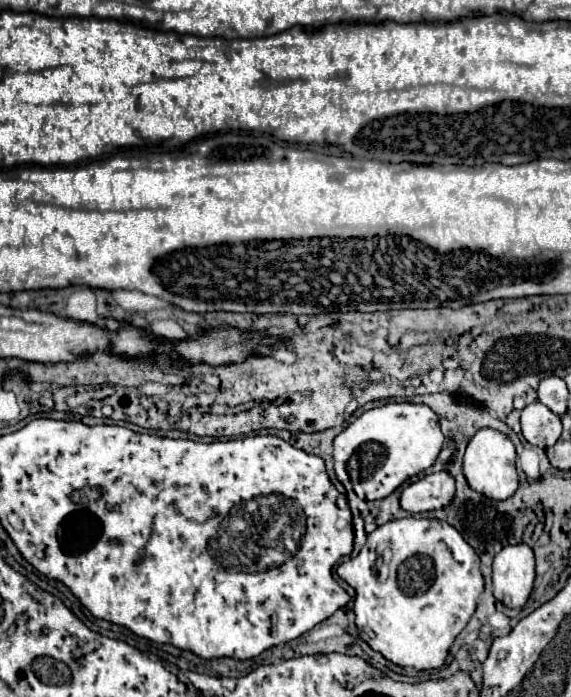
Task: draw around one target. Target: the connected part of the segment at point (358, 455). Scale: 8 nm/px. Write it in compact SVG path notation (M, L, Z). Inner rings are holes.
M390 402L390 404L384 404L384 406L378 406L378 408L372 408L372 410L366 410L360 418L356 418L344 432L340 432L336 438L334 438L334 470L336 470L336 474L338 474L338 478L340 478L340 464L342 464L342 468L346 470L346 472L350 472L350 479L353 485L353 490L356 495L362 499L367 501L380 500L380 498L386 498L388 494L392 494L406 478L412 478L412 476L416 476L418 472L422 472L422 470L426 470L426 468L430 468L434 462L436 462L436 458L438 458L438 454L440 454L440 448L442 448L442 442L444 442L444 436L442 436L442 432L440 432L440 424L438 424L438 416L432 412L432 408L430 406L426 406L426 404L410 404L410 402Z

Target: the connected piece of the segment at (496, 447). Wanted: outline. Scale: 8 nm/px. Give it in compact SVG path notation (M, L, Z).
M480 428L468 442L468 448L464 454L464 476L472 490L492 500L506 500L518 490L518 472L514 462L516 462L516 448L512 440L498 430Z

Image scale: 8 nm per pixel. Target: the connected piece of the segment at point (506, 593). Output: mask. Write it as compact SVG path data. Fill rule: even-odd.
M524 544L500 550L492 564L494 598L508 608L522 608L532 592L534 552Z

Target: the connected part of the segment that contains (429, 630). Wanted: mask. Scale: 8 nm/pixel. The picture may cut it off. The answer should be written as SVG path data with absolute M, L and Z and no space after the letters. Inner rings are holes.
M412 516L378 526L368 534L360 554L342 562L336 572L356 590L354 614L360 638L396 666L412 666L416 670L440 668L446 662L450 646L466 628L476 610L476 600L484 590L478 554L468 546L460 532L446 522Z

